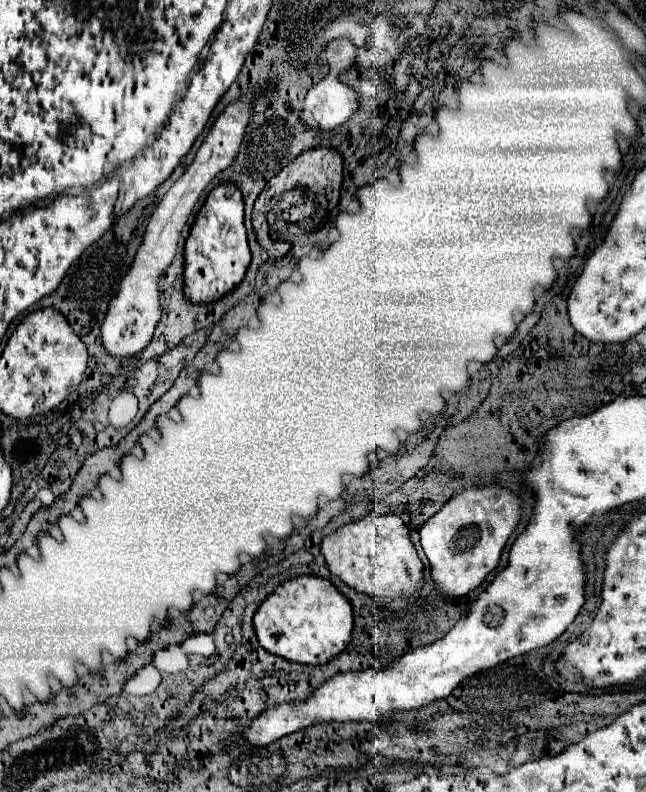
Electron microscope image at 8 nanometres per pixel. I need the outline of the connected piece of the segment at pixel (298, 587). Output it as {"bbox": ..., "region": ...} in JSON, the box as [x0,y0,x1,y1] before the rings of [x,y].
{"bbox":[254,576,354,666],"region":[[[300,576],[270,594],[254,616],[254,630],[262,648],[296,664],[322,666],[340,656],[352,642],[354,614],[350,602],[324,578]]]}

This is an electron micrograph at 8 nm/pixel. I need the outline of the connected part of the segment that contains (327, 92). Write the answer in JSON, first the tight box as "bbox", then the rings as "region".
{"bbox":[302,72,360,130],"region":[[[332,72],[306,94],[302,122],[316,130],[334,130],[348,122],[358,106],[360,96],[356,90],[342,84]]]}

